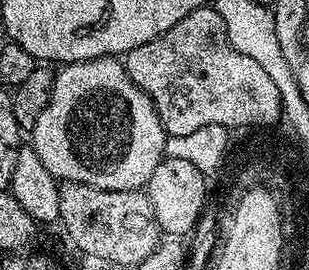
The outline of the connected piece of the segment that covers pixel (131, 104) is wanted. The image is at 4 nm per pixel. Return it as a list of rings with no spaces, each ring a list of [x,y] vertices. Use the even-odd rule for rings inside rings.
[[[115,56],[94,58],[84,62],[68,62],[60,70],[54,75],[49,102],[45,105],[45,110],[41,112],[41,116],[37,117],[36,126],[29,132],[29,144],[37,152],[37,156],[41,156],[41,164],[45,164],[45,168],[49,168],[49,172],[56,180],[62,180],[64,183],[80,182],[83,185],[103,190],[142,191],[153,176],[157,164],[163,161],[167,148],[168,134],[163,130],[162,122],[158,118],[158,112],[155,111],[153,100],[130,79],[124,63]]]

